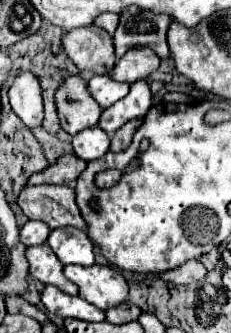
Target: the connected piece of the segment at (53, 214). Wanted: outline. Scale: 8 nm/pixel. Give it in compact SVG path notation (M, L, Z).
M28 185L18 205L28 219L40 219L50 229L64 225L86 229L86 221L82 221L76 205L76 193L68 185Z

